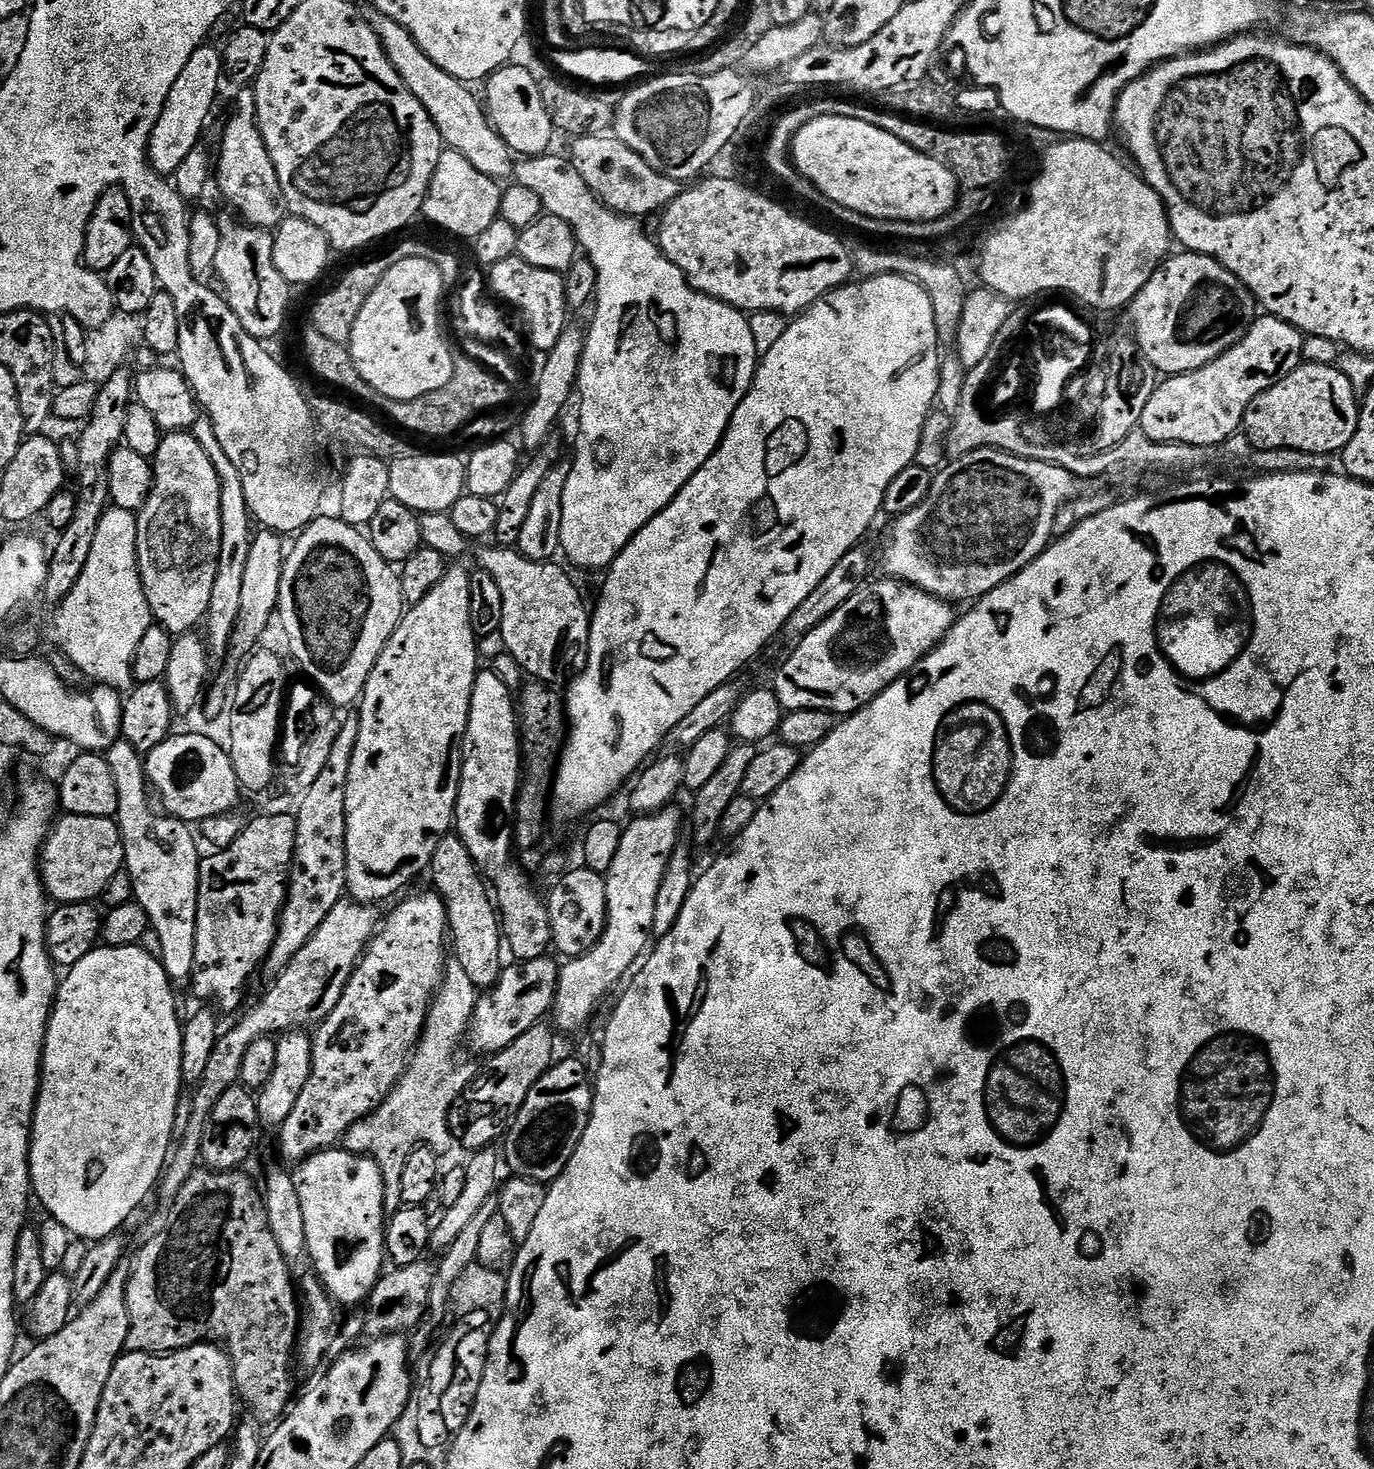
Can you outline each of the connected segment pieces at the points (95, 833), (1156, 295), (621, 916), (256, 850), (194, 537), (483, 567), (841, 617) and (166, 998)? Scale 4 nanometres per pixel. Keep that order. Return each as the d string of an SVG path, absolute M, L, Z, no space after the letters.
M61 815L51 825L40 854L40 874L45 893L57 905L82 904L103 897L114 874L124 868L124 843L120 826L111 816Z
M1184 250L1179 254L1181 256L1172 254L1165 259L1130 305L1132 324L1136 327L1136 345L1148 363L1155 366L1157 373L1168 376L1193 372L1217 360L1227 348L1242 342L1258 315L1256 299L1248 293L1248 288L1237 276L1226 270L1226 266L1202 252Z
M669 806L661 812L637 815L635 819L632 825L623 829L621 846L606 873L608 925L604 927L602 938L589 952L569 959L565 963L568 965L560 968L554 1017L555 1027L564 1032L576 1032L587 1026L596 1007L611 994L612 987L620 979L623 981L637 967L653 939L654 902L658 902L658 886L662 886L668 860L682 840L680 812L676 806Z
M280 812L277 816L260 816L257 820L249 819L245 823L242 834L234 838L230 846L213 851L213 856L205 855L200 861L200 881L198 882L198 934L194 938L194 989L202 999L208 1000L211 996L217 996L219 1007L225 1013L236 1014L245 1007L244 987L248 979L256 972L256 967L265 963L268 951L272 949L272 943L276 941L276 926L280 922L280 911L284 909L284 899L288 897L288 874L292 870L292 859L294 858L294 846L296 845L296 818L295 815Z
M188 430L169 432L161 439L160 449L154 457L152 493L136 518L138 566L152 619L173 637L193 631L207 617L222 550L222 498L218 470L214 470L213 453L207 452L192 434Z
M491 546L480 548L476 552L479 571L490 574L494 582L498 582L498 590L502 590L502 626L499 639L504 639L503 651L512 656L529 677L540 682L553 682L560 672L575 673L588 661L588 643L590 642L589 605L584 605L576 584L556 565L556 562L531 560L512 546Z
M891 578L873 579L857 588L830 618L826 618L810 634L806 634L793 648L788 661L776 672L774 691L780 705L788 712L796 712L799 708L821 708L843 718L865 708L875 696L886 686L890 686L904 676L921 660L927 652L932 651L943 640L944 635L956 623L957 613L952 613L953 605L947 600L940 600L906 584L902 580Z
M131 944L130 946L118 946L117 948L109 948L107 946L97 946L93 948L90 954L86 954L86 958L82 958L82 962L78 962L72 968L67 969L63 973L62 979L59 981L56 989L56 998L52 1002L52 1013L48 1019L48 1029L46 1030L46 1038L44 1039L44 1057L40 1063L40 1093L36 1099L36 1109L32 1115L32 1149L28 1152L28 1165L32 1171L32 1190L35 1199L40 1199L40 1204L45 1208L47 1215L56 1219L66 1226L66 1230L72 1233L73 1237L80 1236L87 1242L95 1242L104 1240L108 1236L115 1236L121 1231L120 1227L131 1218L136 1212L136 1207L147 1198L148 1195L153 1195L154 1189L160 1183L160 1174L164 1171L164 1165L168 1162L170 1149L174 1144L174 1133L176 1128L176 1107L180 1104L180 1088L185 1087L184 1079L182 1078L182 1038L184 1037L184 1029L182 1027L182 1016L176 1013L176 996L177 993L172 987L172 983L168 981L166 970L160 964L159 955L150 953L140 944Z

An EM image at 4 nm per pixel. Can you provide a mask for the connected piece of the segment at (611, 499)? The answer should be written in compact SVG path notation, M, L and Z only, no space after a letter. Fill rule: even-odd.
M553 154L524 158L515 165L515 183L526 186L538 194L542 202L544 212L562 218L573 228L576 235L577 245L582 249L583 255L594 266L596 271L596 294L594 297L594 309L592 326L588 326L584 341L584 353L580 359L580 375L578 377L578 400L580 396L580 433L576 436L576 456L571 457L572 473L566 478L566 491L562 493L562 530L560 531L560 552L572 564L580 568L607 569L618 558L618 554L646 526L656 517L662 509L670 506L672 499L683 490L686 482L702 470L702 466L716 453L726 430L732 421L734 410L742 402L742 398L752 389L752 380L756 376L758 357L754 346L754 334L750 334L750 322L748 316L739 308L732 308L726 302L715 300L704 292L698 292L691 282L670 258L660 249L655 239L647 236L643 230L641 221L631 216L622 216L619 212L613 212L607 208L594 195L590 186L582 182L582 174L574 170L571 162L564 164L564 180L560 180L560 160Z

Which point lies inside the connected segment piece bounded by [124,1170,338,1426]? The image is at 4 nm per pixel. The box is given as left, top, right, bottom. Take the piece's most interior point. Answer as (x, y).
(215, 1267)

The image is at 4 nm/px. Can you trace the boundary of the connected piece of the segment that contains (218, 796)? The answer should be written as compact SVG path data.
M200 732L169 736L161 744L154 746L154 750L146 753L144 769L151 791L158 800L160 795L159 803L163 811L185 822L199 822L233 811L242 795L229 749Z

